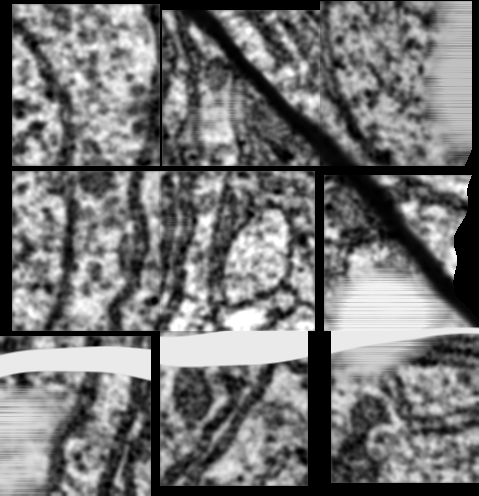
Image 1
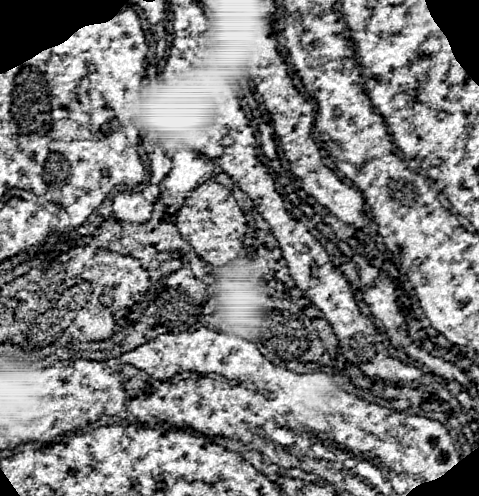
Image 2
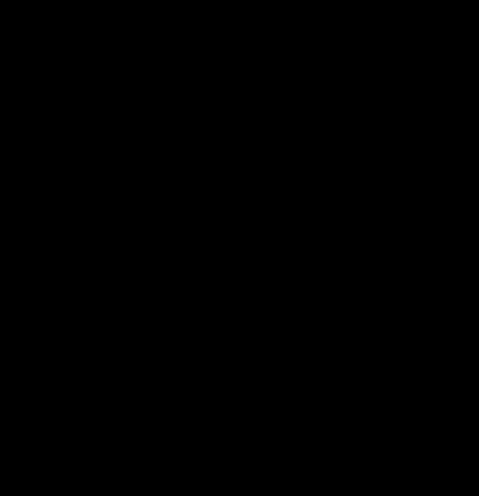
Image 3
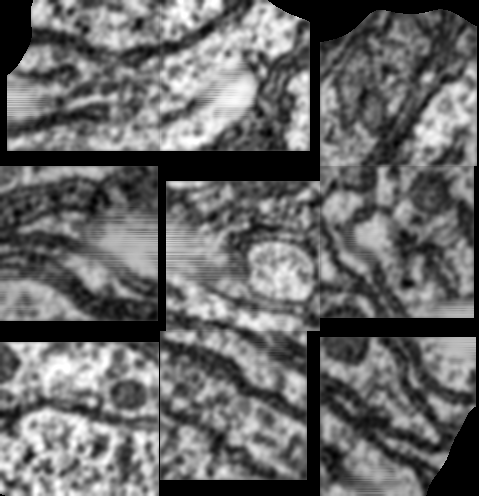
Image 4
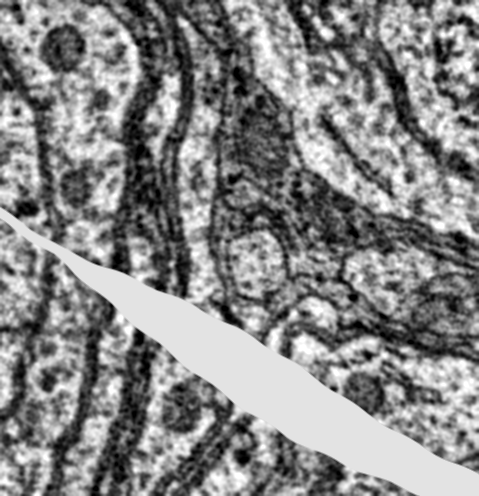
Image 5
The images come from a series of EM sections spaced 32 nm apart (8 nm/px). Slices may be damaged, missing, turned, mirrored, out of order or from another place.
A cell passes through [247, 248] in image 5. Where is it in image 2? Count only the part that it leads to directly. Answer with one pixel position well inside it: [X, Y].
[211, 223]

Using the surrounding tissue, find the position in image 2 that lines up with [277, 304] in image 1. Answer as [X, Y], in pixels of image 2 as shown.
[166, 204]

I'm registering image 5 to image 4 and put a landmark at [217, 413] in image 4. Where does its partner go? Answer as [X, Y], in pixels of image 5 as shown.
[60, 315]

